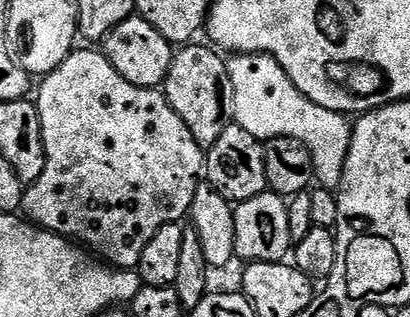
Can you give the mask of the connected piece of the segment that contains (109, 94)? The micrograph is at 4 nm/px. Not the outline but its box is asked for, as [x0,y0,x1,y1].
[22,50,205,269]

